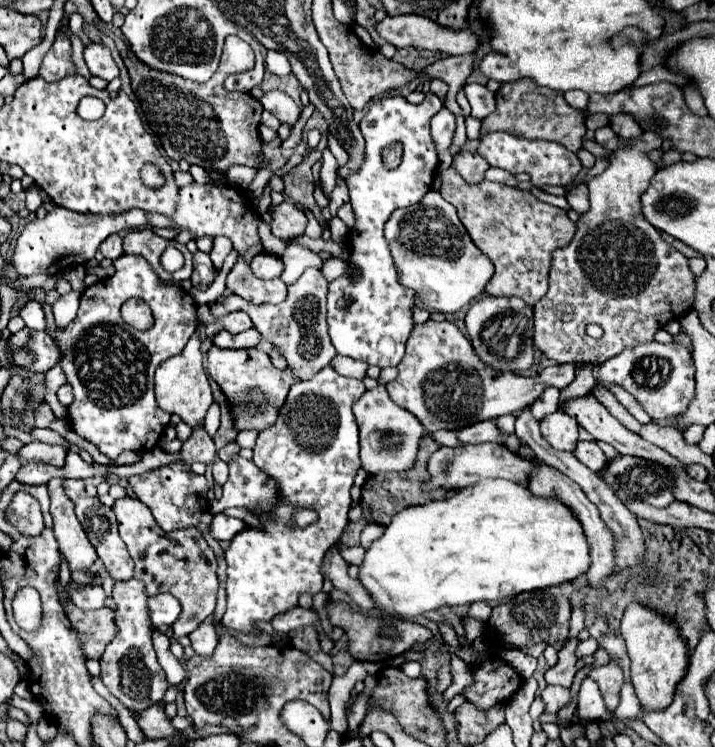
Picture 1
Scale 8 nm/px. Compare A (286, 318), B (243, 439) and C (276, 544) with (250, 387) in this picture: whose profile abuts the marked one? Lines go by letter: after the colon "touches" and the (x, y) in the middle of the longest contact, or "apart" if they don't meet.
A: touches (293, 372)
B: touches (250, 429)
C: touches (280, 409)

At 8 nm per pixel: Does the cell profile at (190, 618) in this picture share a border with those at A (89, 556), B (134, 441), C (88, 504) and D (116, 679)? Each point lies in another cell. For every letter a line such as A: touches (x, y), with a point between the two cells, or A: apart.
A: apart
B: apart
C: touches (124, 542)
D: touches (144, 585)

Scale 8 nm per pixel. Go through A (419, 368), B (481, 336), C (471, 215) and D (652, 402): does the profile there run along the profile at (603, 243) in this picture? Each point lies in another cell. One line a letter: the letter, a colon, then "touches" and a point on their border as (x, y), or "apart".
A: touches (568, 362)
B: touches (533, 327)
C: touches (551, 262)
D: touches (622, 351)

